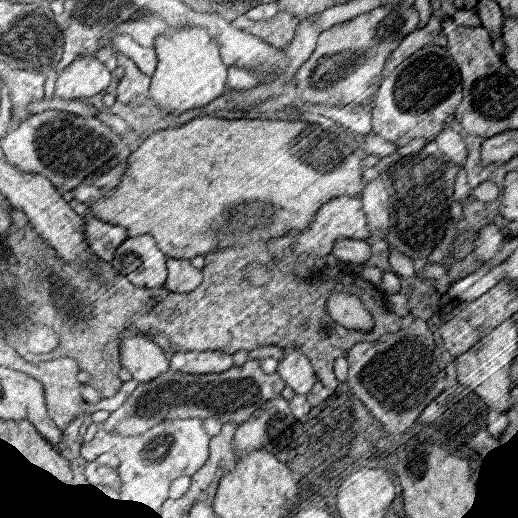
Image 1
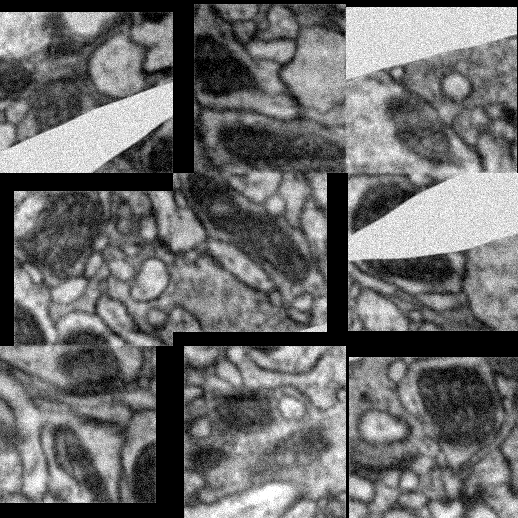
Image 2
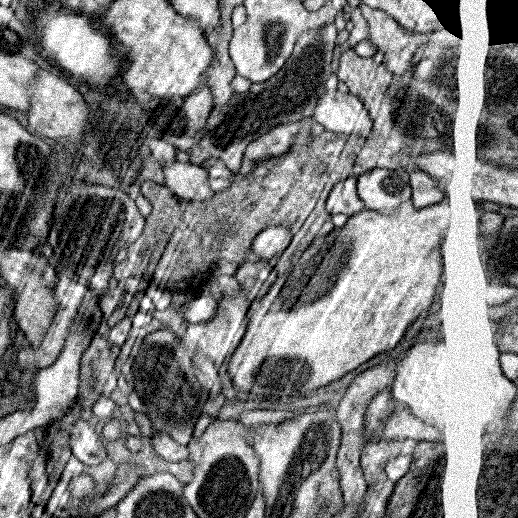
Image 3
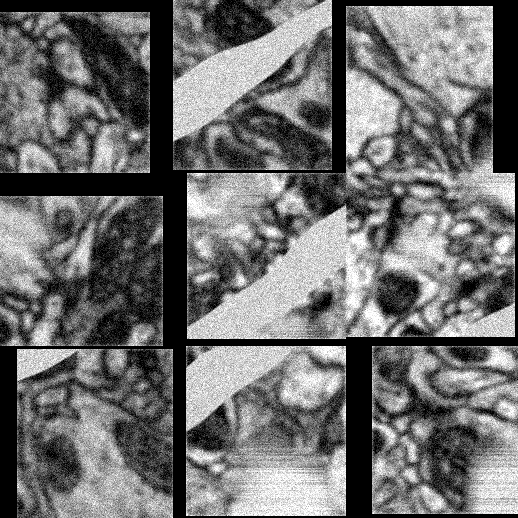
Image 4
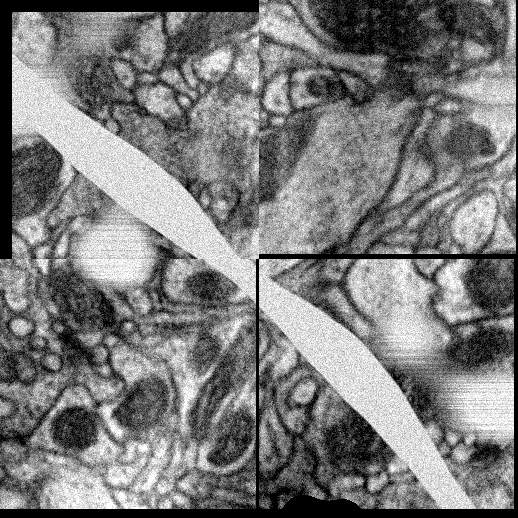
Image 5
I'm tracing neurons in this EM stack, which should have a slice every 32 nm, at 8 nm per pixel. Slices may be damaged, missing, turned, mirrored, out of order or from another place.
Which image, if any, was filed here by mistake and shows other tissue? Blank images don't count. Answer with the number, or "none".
none

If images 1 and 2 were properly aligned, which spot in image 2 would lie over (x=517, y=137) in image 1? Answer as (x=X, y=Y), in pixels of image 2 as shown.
(x=124, y=329)

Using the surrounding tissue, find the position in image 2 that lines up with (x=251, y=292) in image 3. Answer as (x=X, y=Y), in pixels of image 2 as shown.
(x=476, y=142)

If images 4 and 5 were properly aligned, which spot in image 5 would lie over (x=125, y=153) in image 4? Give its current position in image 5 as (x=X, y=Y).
(x=279, y=4)

